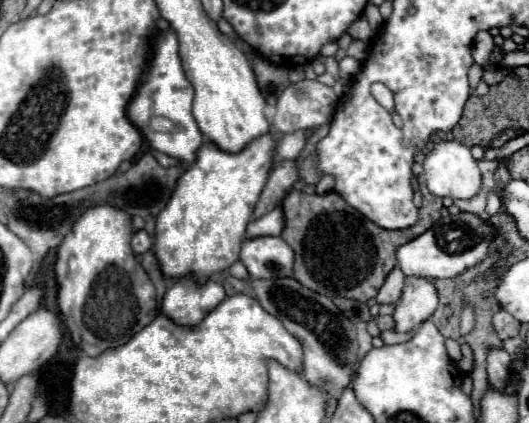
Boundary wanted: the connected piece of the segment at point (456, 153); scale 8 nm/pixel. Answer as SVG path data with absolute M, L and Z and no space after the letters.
M452 139L452 141L436 141L428 151L426 159L422 163L424 175L426 175L426 185L428 189L438 195L438 197L452 197L452 199L470 199L480 191L482 185L482 175L478 171L476 159L470 155L470 149Z

